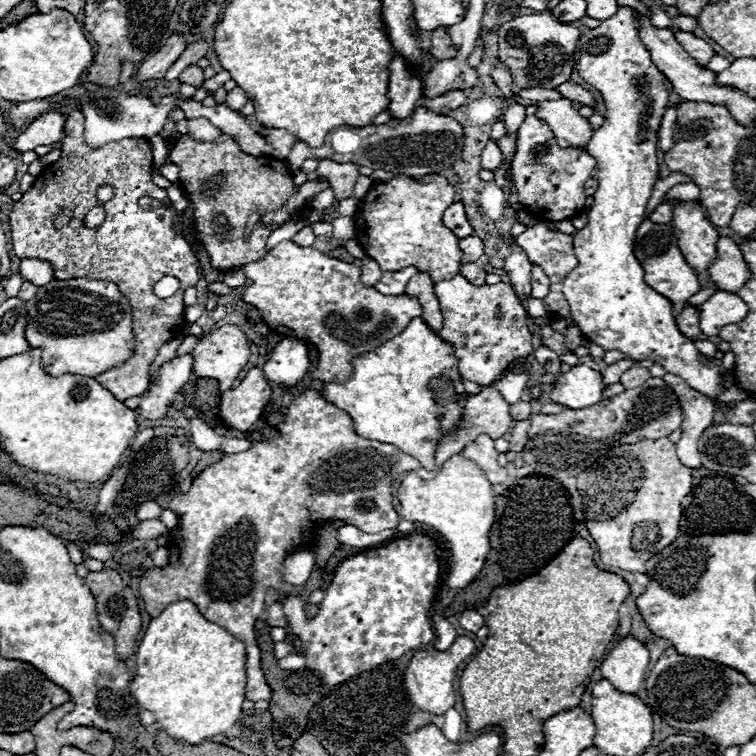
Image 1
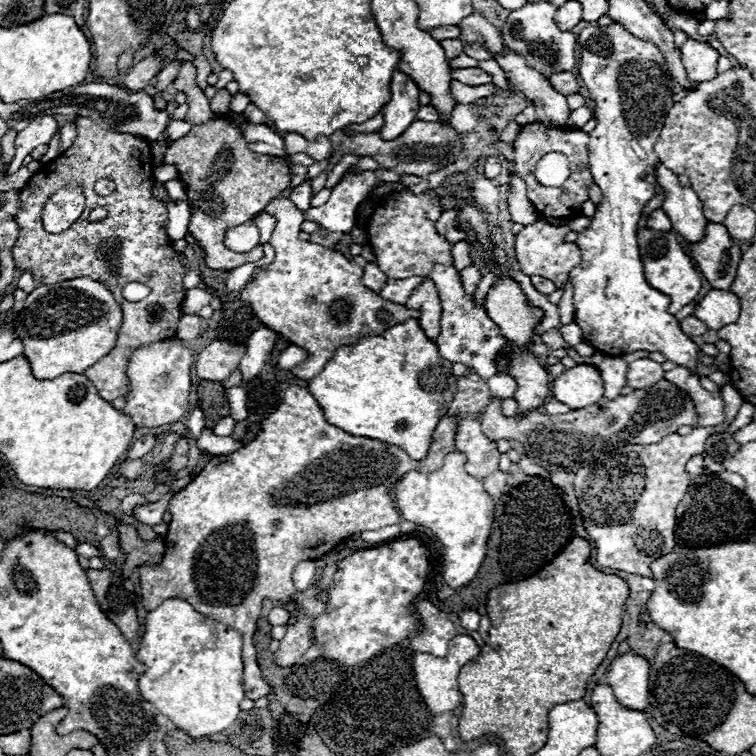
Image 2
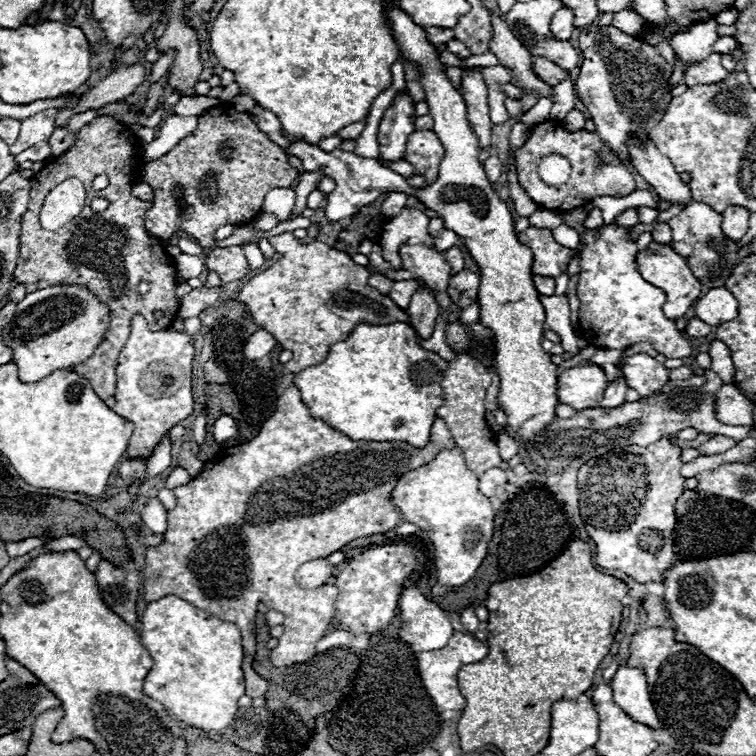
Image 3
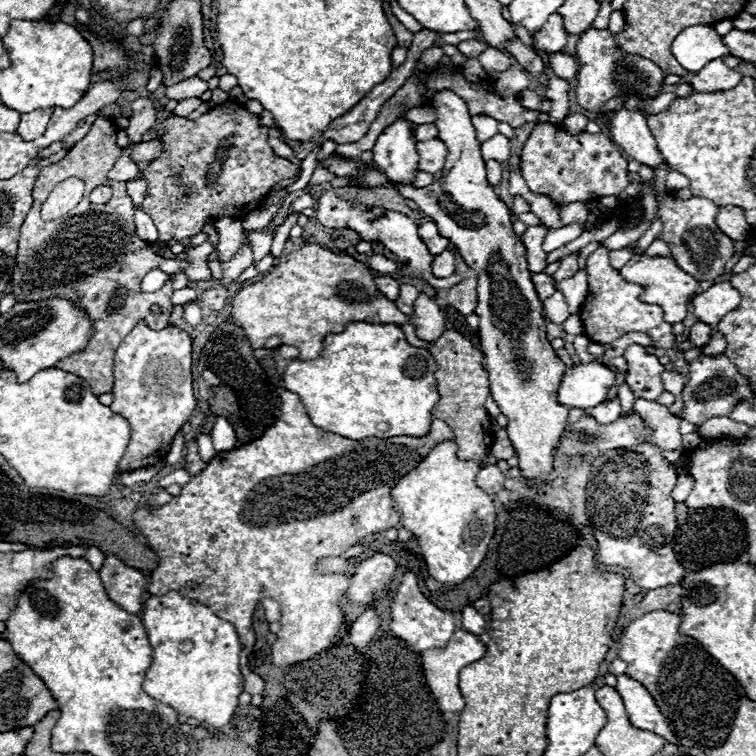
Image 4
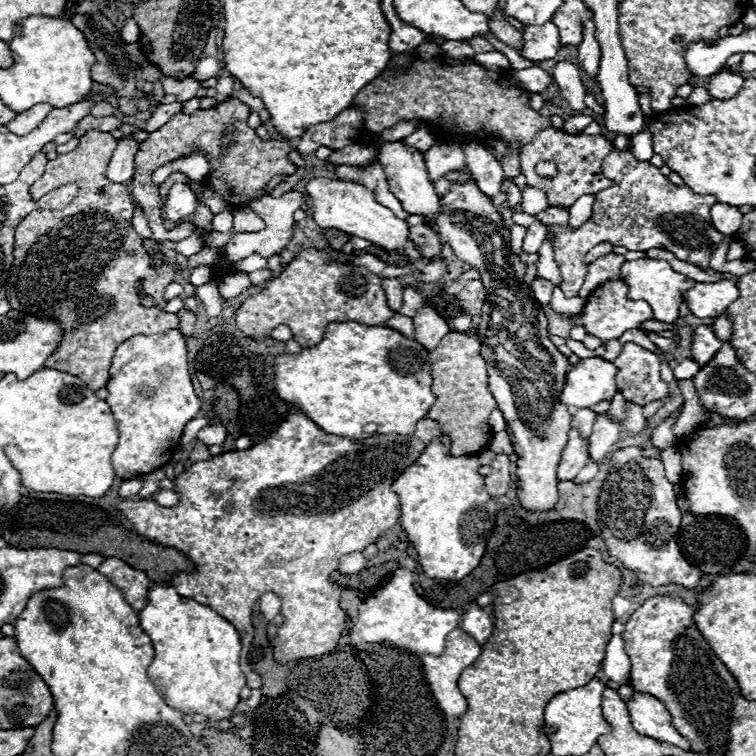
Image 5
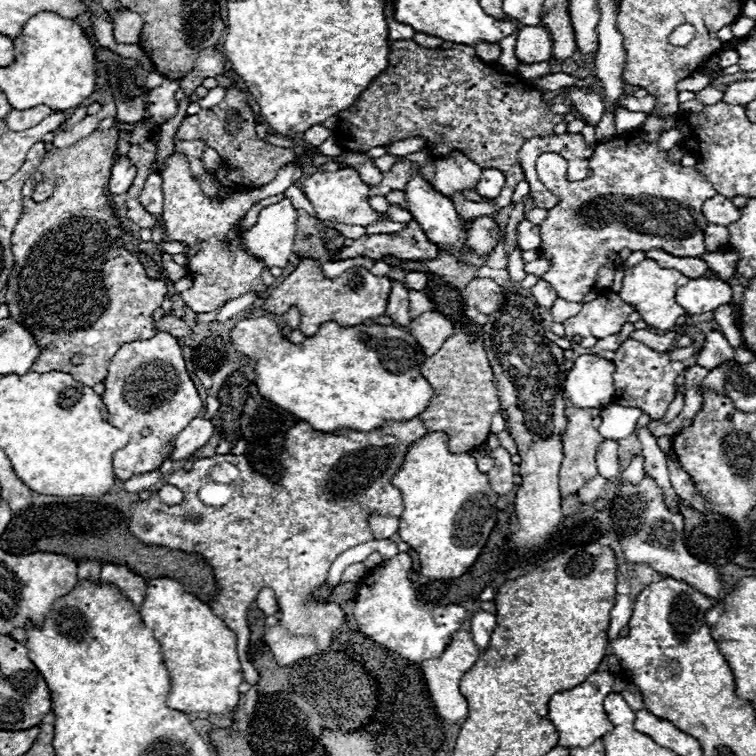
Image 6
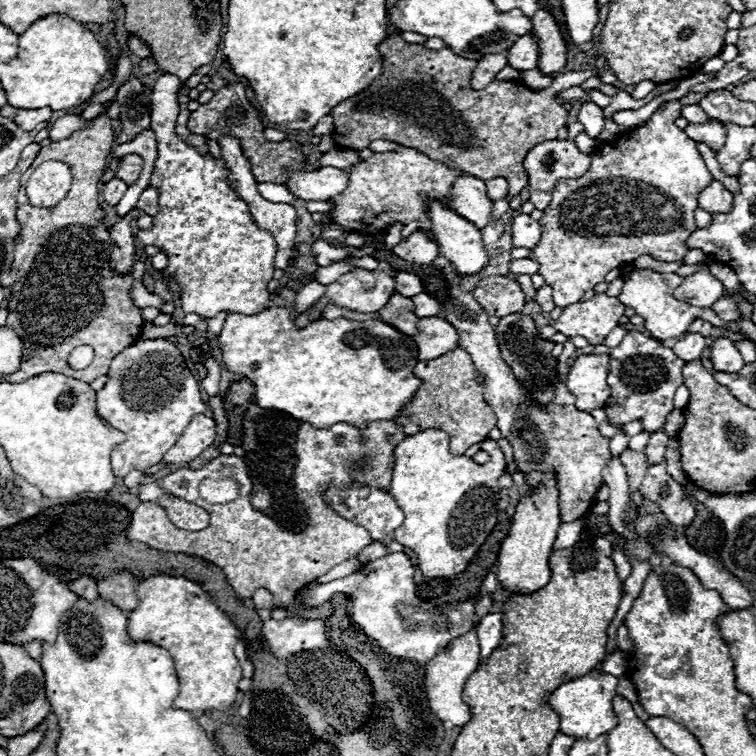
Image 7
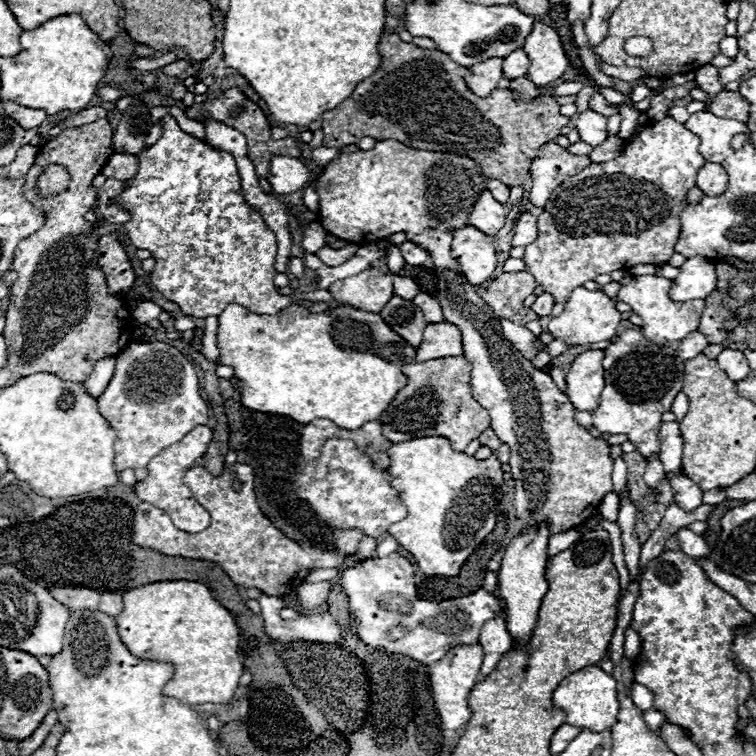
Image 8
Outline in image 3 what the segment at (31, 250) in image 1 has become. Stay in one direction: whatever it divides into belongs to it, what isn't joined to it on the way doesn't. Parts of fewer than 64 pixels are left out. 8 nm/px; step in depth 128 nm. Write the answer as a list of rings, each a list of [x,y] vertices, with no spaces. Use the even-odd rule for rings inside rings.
[[[110,116],[94,118],[92,122],[82,126],[74,146],[68,152],[64,152],[52,164],[44,166],[32,176],[30,206],[28,212],[22,216],[20,258],[14,270],[14,280],[18,284],[24,284],[28,294],[46,286],[78,284],[86,286],[100,302],[108,304],[110,328],[106,330],[104,340],[98,344],[88,360],[70,368],[78,376],[84,376],[102,400],[114,396],[116,392],[118,352],[128,340],[132,316],[142,314],[146,316],[146,322],[152,330],[166,330],[178,312],[174,260],[164,252],[160,240],[152,238],[144,228],[144,216],[150,208],[150,202],[132,196],[132,186],[140,180],[140,170],[144,166],[138,156],[138,138],[130,132],[128,126],[114,124],[120,122]],[[100,174],[106,174],[110,178],[110,184],[104,190],[94,190],[92,180]],[[66,178],[78,178],[86,186],[86,208],[96,196],[108,198],[110,206],[104,212],[82,210],[72,222],[68,222],[60,230],[46,232],[40,226],[38,218],[42,202],[50,188]],[[144,280],[150,282],[152,290],[142,296],[136,288]]]

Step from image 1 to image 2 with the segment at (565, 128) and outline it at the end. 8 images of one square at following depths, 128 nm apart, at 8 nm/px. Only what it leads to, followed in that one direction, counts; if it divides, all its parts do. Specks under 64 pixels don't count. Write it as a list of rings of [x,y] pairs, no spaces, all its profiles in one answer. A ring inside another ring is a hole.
[[[504,46],[502,52],[496,56],[496,62],[504,70],[508,82],[516,90],[520,90],[528,100],[532,100],[536,104],[540,122],[544,122],[552,128],[556,128],[556,126],[566,128],[566,120],[570,114],[566,96],[556,92],[540,72],[530,68],[526,64],[524,56],[520,56],[514,50]]]

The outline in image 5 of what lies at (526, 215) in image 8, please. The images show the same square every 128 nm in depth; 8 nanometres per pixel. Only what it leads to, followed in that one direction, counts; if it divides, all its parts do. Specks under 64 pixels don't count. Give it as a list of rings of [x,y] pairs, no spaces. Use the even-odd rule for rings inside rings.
[[[536,222],[536,224],[530,224],[528,228],[526,228],[526,236],[524,236],[524,252],[526,254],[534,254],[534,252],[538,252],[540,250],[540,246],[542,246],[542,242],[546,240],[546,226],[544,224],[540,224],[540,222]]]

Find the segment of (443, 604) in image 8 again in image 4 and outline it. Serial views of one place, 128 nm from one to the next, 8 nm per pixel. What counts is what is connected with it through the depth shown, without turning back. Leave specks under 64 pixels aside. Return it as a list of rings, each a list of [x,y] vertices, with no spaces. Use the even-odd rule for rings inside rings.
[[[406,572],[402,576],[402,582],[400,582],[390,606],[388,606],[388,614],[390,614],[390,622],[388,622],[390,634],[394,634],[396,638],[410,644],[416,652],[430,650],[430,648],[444,648],[448,644],[450,636],[454,634],[454,616],[450,612],[444,612],[444,610],[436,608],[420,592],[414,572]],[[364,610],[350,628],[350,644],[362,649],[378,632],[380,632],[382,616],[376,610]]]

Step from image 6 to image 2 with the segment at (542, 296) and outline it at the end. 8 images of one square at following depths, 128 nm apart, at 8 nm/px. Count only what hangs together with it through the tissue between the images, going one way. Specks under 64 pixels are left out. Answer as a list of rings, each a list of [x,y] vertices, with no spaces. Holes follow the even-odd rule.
[[[530,276],[530,280],[532,280],[534,288],[536,288],[538,292],[542,292],[542,294],[552,294],[552,292],[556,290],[554,282],[548,280],[548,278],[542,278],[542,276]]]

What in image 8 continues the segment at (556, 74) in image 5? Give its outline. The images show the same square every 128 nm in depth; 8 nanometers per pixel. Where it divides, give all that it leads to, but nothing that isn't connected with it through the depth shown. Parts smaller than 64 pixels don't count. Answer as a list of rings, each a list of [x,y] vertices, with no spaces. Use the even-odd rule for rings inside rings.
[[[586,110],[578,116],[576,120],[576,130],[580,132],[580,140],[590,144],[590,146],[600,146],[606,142],[608,132],[606,132],[606,118],[598,112]]]

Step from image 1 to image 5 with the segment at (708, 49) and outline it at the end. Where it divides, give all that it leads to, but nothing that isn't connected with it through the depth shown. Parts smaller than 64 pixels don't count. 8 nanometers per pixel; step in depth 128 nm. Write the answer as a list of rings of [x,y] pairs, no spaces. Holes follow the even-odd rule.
[[[716,72],[716,76],[710,76],[710,86],[708,86],[708,92],[714,96],[714,98],[720,98],[720,100],[730,100],[738,94],[738,90],[742,88],[744,84],[744,78],[732,74],[732,72]]]

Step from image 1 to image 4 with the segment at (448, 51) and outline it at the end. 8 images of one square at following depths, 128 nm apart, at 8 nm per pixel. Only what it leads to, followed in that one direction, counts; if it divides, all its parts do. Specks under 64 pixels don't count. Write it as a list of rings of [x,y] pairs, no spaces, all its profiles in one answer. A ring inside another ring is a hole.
[[[466,40],[466,42],[458,44],[458,50],[464,56],[480,56],[486,48],[488,48],[488,44],[486,42],[478,42],[478,40]]]

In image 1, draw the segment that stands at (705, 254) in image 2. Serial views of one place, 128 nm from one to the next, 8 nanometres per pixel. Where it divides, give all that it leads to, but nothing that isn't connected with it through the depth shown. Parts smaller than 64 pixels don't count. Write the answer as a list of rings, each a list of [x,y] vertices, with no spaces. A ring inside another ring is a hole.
[[[720,236],[718,242],[716,242],[716,254],[720,258],[716,258],[708,266],[710,280],[720,290],[726,290],[726,292],[740,290],[750,276],[748,264],[746,264],[746,260],[740,252],[740,246],[732,238]]]

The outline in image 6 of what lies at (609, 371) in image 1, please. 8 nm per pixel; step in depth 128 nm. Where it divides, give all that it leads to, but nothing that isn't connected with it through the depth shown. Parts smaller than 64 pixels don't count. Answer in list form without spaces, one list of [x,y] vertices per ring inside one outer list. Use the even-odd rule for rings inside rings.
[[[606,440],[602,446],[600,446],[600,452],[596,456],[596,466],[598,466],[598,474],[604,476],[606,480],[614,478],[620,470],[620,458],[618,458],[618,442],[614,440]]]

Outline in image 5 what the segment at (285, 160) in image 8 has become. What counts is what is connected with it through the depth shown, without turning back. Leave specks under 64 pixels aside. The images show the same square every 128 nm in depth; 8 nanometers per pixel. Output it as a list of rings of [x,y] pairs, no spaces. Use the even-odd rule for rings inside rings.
[[[312,178],[306,184],[306,196],[312,204],[312,218],[318,222],[318,226],[338,228],[346,234],[366,238],[372,244],[384,246],[384,248],[390,248],[390,250],[404,248],[408,260],[412,260],[412,262],[420,260],[418,250],[414,248],[414,244],[408,242],[406,220],[394,216],[392,210],[378,204],[374,200],[374,192],[368,190],[366,186],[362,186],[358,182],[346,182],[346,180],[340,180],[340,178]]]

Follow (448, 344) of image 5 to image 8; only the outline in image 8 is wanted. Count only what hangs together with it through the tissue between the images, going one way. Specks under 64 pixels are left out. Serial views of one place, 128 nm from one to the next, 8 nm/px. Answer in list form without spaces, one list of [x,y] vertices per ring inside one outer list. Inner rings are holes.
[[[464,356],[404,364],[402,372],[408,376],[408,384],[400,388],[396,398],[378,418],[382,434],[388,436],[392,444],[422,436],[444,436],[450,440],[452,448],[464,450],[490,426],[488,412],[472,398],[470,368],[472,366]]]

